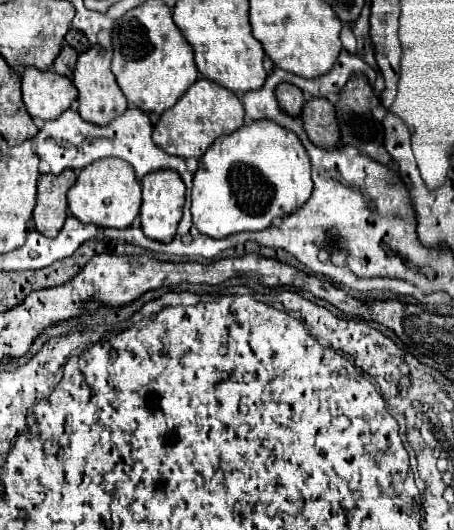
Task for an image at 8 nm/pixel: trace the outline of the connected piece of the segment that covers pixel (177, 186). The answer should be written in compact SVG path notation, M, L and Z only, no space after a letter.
M159 170L155 174L147 174L147 178L141 180L143 186L143 206L141 206L141 230L147 238L157 242L171 242L175 238L177 226L183 216L183 204L185 204L185 186L179 174L173 170Z

